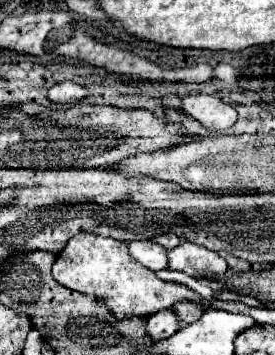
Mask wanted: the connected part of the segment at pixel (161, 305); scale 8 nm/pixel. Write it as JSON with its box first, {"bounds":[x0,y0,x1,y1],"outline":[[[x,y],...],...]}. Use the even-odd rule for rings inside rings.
{"bounds":[53,232,215,320],"outline":[[[87,232],[71,238],[65,250],[59,252],[57,262],[53,264],[53,278],[69,290],[75,290],[81,294],[93,294],[97,300],[103,300],[107,310],[111,310],[111,314],[117,320],[125,320],[133,316],[147,318],[157,314],[159,310],[169,310],[183,300],[199,302],[203,310],[215,308],[213,302],[201,298],[197,292],[189,290],[187,286],[163,282],[149,268],[141,266],[139,262],[133,262],[133,258],[129,258],[127,242],[93,236]]]}

